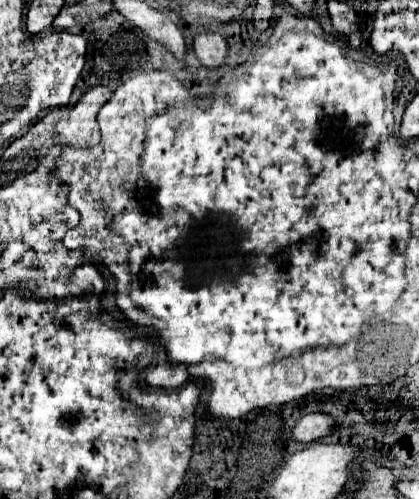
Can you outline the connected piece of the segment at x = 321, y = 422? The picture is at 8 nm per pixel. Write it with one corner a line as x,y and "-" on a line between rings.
306,414
304,418
300,418
300,422
296,424
296,428
292,430
292,436
298,440
298,442
314,442
318,438
324,438
324,436
330,436
332,430
334,430
336,422
332,416
328,414

